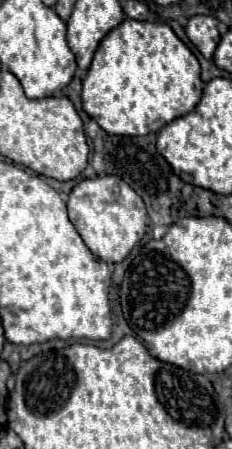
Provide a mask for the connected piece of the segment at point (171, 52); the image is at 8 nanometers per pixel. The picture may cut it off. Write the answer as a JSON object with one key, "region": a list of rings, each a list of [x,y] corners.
{"region":[[[124,19],[98,45],[92,65],[82,81],[82,109],[110,135],[148,135],[172,119],[190,113],[202,95],[200,63],[166,23]]]}

